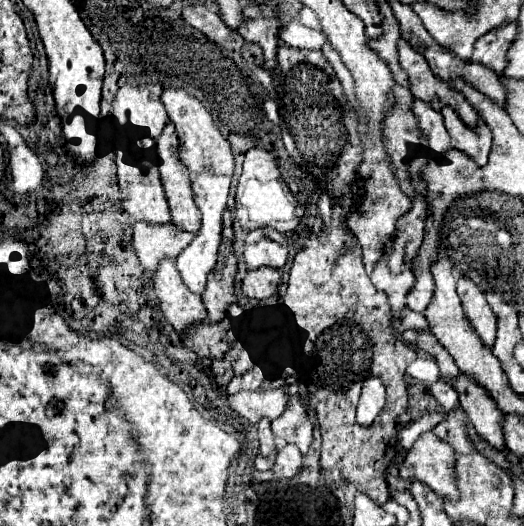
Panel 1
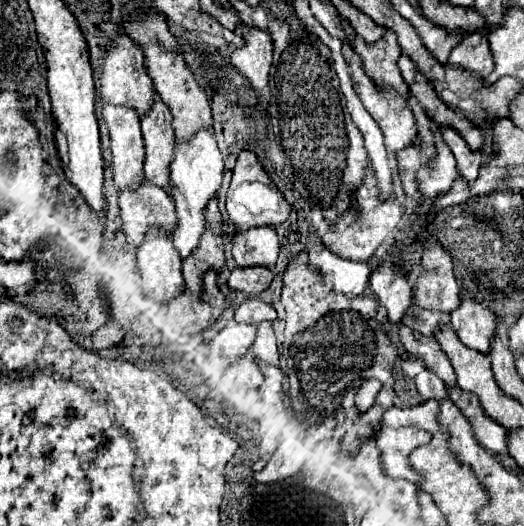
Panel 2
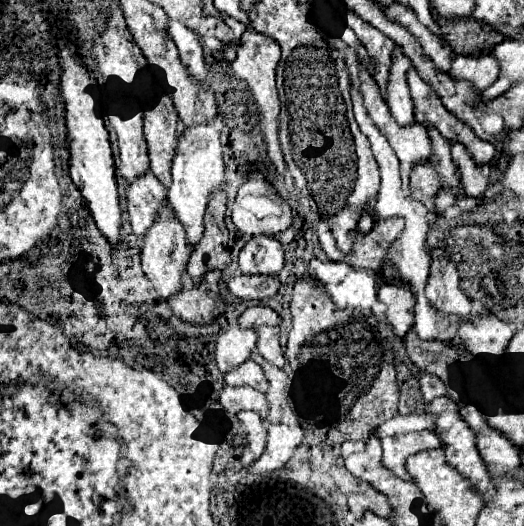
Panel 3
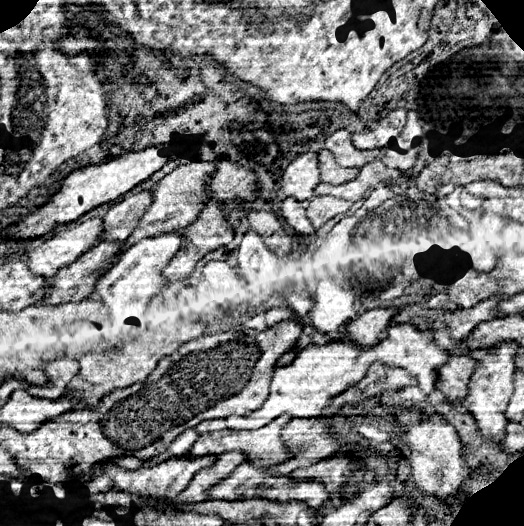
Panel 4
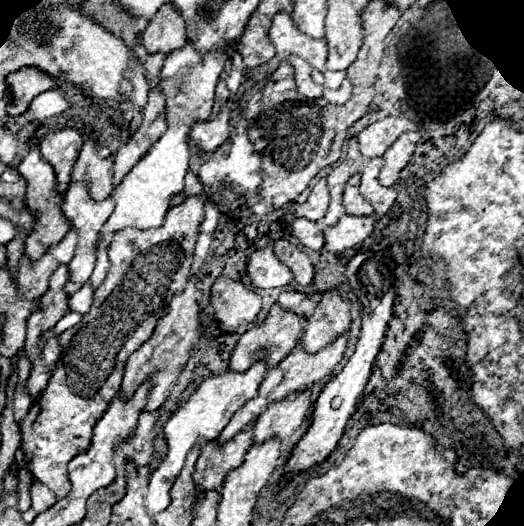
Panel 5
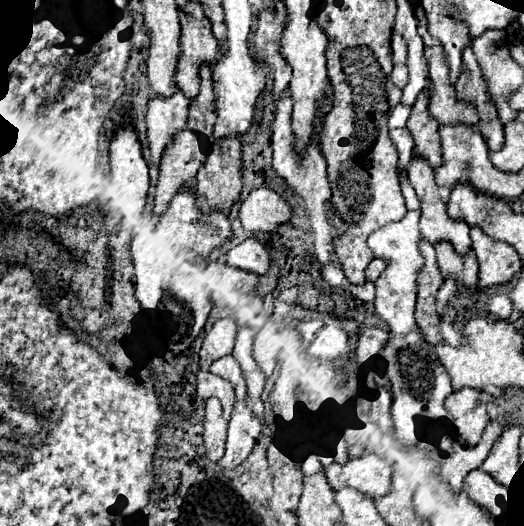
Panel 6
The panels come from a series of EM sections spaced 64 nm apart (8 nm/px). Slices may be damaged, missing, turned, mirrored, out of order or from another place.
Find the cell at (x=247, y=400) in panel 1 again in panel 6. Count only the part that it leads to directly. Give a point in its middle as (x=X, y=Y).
(x=209, y=385)

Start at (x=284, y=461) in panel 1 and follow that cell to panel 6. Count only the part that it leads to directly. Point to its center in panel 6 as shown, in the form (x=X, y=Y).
(x=244, y=429)

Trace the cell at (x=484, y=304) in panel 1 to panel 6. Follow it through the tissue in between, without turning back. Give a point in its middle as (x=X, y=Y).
(x=468, y=408)

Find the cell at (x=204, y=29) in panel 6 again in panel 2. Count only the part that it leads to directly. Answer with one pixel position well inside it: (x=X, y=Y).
(x=160, y=142)

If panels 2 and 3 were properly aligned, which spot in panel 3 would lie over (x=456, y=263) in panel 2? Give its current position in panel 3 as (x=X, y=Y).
(x=463, y=269)

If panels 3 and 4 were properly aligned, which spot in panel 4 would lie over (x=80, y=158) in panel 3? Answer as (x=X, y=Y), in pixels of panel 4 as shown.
(x=62, y=191)

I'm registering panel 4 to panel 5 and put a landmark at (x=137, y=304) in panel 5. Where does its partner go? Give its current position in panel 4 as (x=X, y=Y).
(x=192, y=380)

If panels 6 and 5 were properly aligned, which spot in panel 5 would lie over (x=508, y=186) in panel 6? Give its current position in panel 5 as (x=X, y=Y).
(x=16, y=203)

